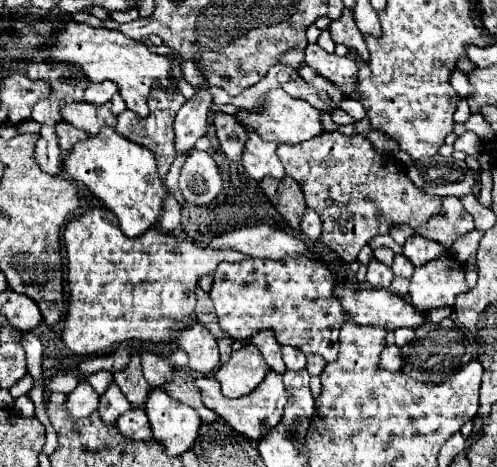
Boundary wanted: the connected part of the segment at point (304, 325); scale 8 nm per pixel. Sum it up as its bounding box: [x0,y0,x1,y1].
[211,257,347,363]

